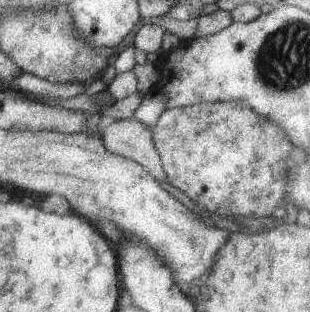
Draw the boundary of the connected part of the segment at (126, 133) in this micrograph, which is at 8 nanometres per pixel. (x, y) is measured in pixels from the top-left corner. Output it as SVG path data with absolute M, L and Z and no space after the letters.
M126 118L100 128L99 132L111 152L141 163L159 182L170 183L152 128L136 118Z

